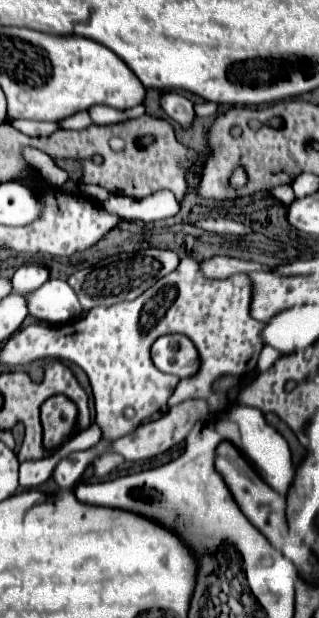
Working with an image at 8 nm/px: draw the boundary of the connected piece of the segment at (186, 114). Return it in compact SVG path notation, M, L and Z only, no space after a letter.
M166 92L166 94L162 96L162 108L164 108L164 112L166 112L172 120L176 120L184 130L188 130L188 128L192 126L196 112L194 112L194 104L192 104L188 98L184 98L184 96L176 94L176 92Z

